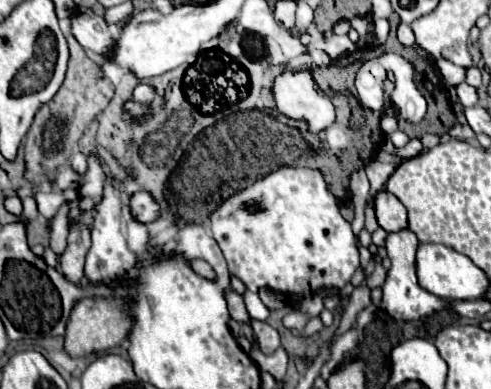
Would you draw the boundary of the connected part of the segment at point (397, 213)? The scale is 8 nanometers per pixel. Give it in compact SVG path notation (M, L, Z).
M383 191L381 195L377 193L375 211L377 211L377 223L387 233L395 233L395 231L401 231L401 229L409 227L405 205L389 191Z

